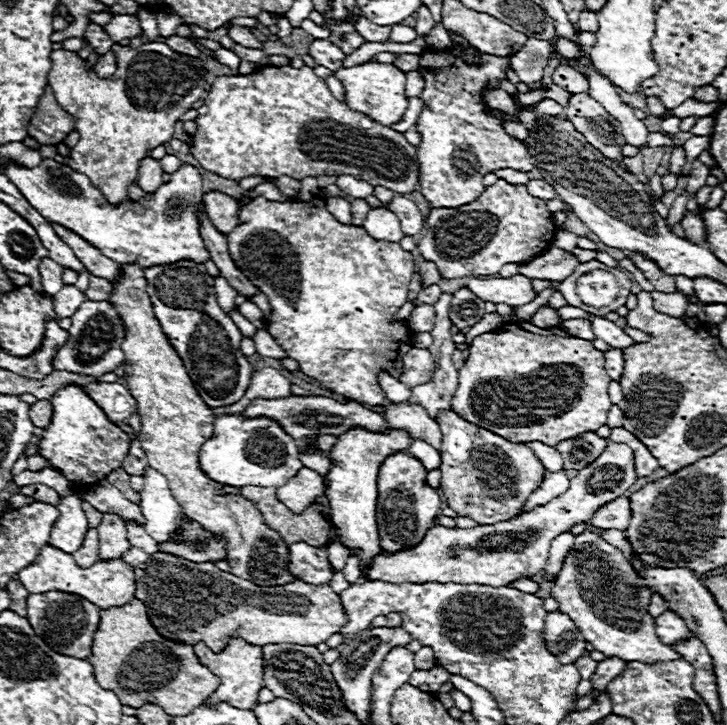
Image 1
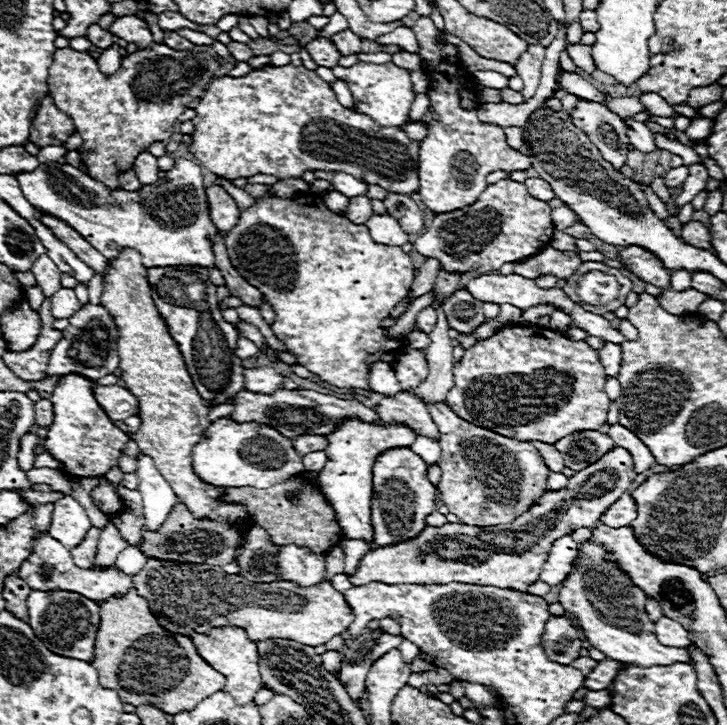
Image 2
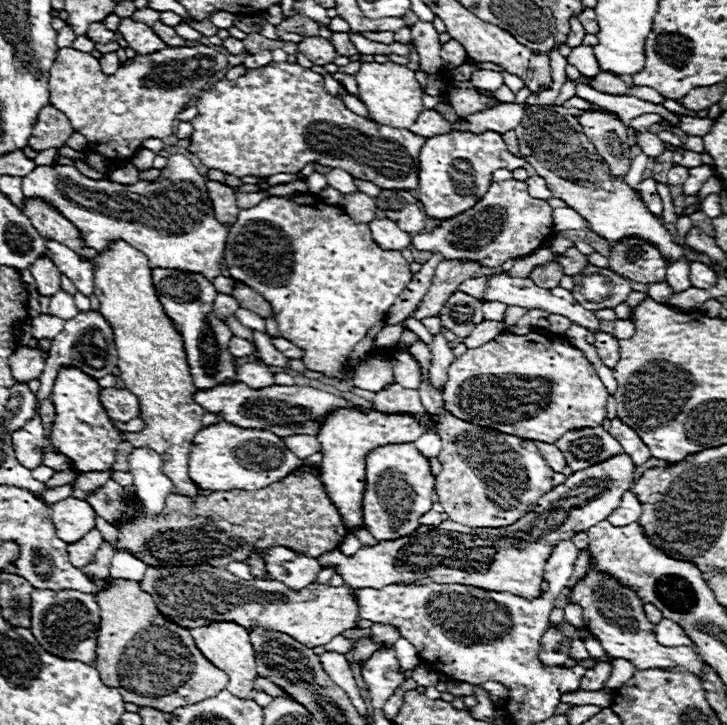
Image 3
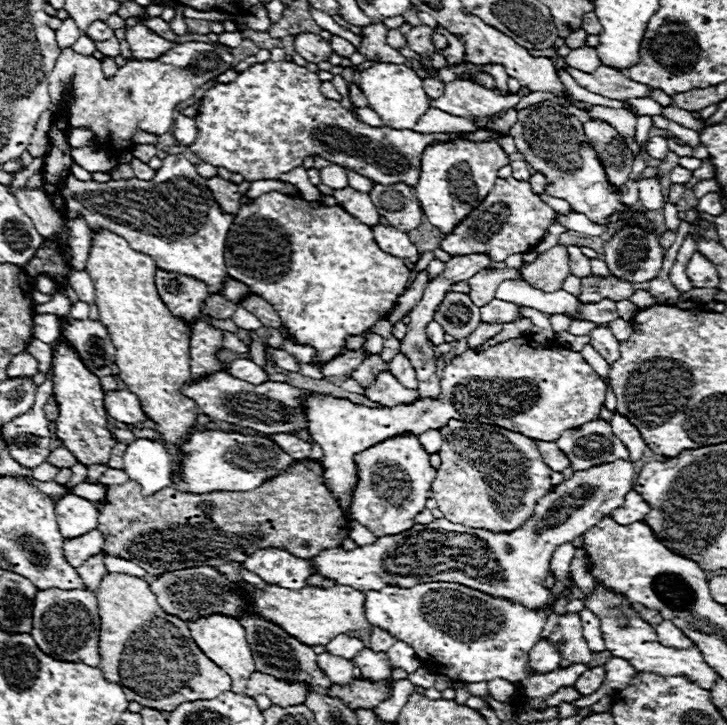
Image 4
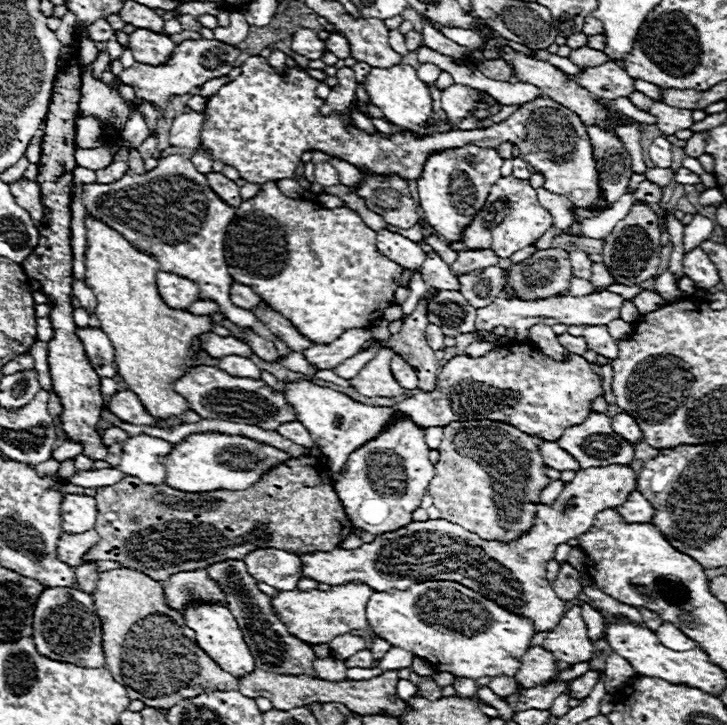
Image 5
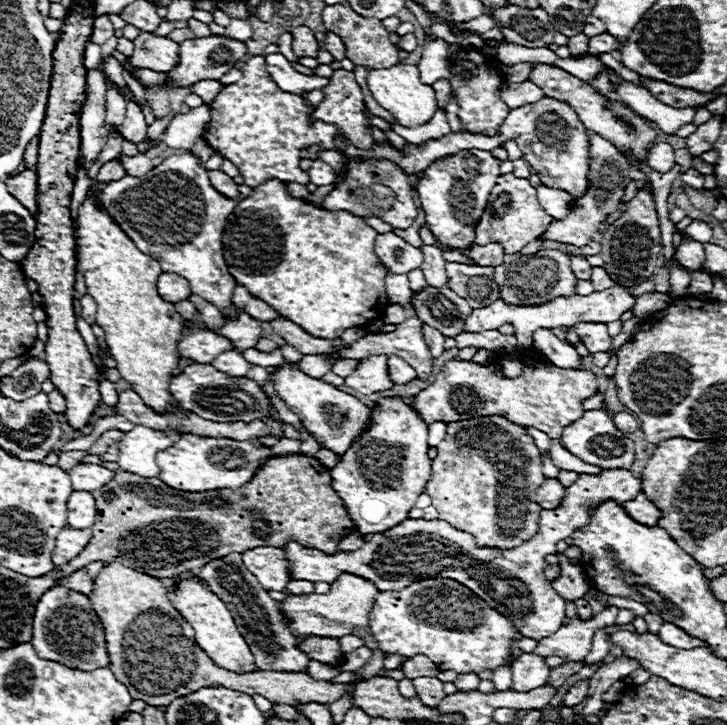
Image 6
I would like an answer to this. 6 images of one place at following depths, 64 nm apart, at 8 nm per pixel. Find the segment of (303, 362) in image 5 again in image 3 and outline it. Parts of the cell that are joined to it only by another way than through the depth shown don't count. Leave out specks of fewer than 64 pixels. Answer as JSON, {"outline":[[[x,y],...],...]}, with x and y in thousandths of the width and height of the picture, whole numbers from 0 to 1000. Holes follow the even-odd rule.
{"outline":[[[349,458],[349,466],[352,466],[352,477],[355,477],[355,483],[358,483],[358,491],[360,491],[360,499],[363,499],[363,502],[369,502],[369,505],[391,505],[391,508],[396,508],[396,494],[374,477],[369,461]]]}

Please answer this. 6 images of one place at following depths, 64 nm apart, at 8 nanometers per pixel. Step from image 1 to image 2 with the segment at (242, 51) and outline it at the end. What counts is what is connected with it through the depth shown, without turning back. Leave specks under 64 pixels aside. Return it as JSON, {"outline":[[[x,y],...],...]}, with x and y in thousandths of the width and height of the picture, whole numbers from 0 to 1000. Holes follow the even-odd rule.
{"outline":[[[316,58],[316,61],[311,61],[314,63],[314,72],[327,83],[327,86],[333,86],[333,83],[341,83],[341,80],[347,80],[349,77],[349,72],[338,63],[338,61],[333,61],[333,58]]]}

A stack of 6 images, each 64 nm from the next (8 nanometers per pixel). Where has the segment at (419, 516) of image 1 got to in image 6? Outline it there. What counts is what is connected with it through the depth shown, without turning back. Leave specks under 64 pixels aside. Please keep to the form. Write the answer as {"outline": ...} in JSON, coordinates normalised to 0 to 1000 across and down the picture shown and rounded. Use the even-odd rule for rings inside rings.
{"outline":[[[553,546],[523,549],[512,560],[506,593],[484,610],[484,618],[454,648],[457,670],[473,690],[495,737],[520,737],[561,714],[561,703],[572,695],[591,659],[594,634],[586,623],[589,585],[578,571]]]}

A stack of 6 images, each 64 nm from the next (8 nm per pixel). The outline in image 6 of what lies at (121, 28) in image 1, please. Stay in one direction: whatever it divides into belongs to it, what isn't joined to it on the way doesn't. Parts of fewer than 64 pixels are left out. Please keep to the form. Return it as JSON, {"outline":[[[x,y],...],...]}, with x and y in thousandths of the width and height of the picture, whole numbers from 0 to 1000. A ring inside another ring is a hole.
{"outline":[[[193,44],[193,50],[184,55],[184,74],[179,77],[179,88],[187,94],[231,99],[245,91],[245,69],[248,63],[226,50],[212,52],[204,44]]]}

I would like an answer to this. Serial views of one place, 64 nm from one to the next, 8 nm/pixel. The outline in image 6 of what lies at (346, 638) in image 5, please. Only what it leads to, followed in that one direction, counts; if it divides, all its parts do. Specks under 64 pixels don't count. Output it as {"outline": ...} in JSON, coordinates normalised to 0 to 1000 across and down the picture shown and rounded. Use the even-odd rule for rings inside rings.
{"outline":[[[479,874],[479,877],[470,877],[470,880],[465,880],[468,883],[468,888],[473,891],[473,899],[479,902],[479,899],[484,899],[484,897],[490,897],[492,891],[498,891],[501,888],[501,883],[498,880],[492,880],[492,877],[487,877],[487,874]]]}

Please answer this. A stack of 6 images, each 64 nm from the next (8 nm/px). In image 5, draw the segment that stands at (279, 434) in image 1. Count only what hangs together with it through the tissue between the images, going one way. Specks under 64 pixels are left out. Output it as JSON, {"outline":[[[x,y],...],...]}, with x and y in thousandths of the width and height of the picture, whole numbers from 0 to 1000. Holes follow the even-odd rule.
{"outline":[[[278,596],[278,599],[261,599],[250,610],[245,610],[234,626],[223,629],[220,637],[228,643],[228,668],[250,676],[250,679],[289,679],[289,676],[338,676],[341,670],[352,668],[355,659],[380,643],[380,637],[391,637],[399,629],[377,615],[363,615],[352,607],[333,604],[333,601],[314,601],[303,596]]]}

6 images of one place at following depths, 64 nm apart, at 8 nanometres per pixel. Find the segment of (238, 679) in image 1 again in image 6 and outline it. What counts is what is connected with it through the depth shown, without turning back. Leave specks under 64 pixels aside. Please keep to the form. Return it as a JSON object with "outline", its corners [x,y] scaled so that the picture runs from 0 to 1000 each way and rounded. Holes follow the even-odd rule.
{"outline":[[[259,786],[259,789],[250,789],[245,797],[239,797],[234,811],[231,811],[231,825],[234,825],[237,836],[242,841],[248,841],[253,855],[267,866],[270,888],[292,908],[292,913],[297,919],[303,919],[308,924],[316,924],[316,927],[325,927],[325,930],[338,930],[338,927],[355,924],[355,919],[349,916],[349,905],[347,905],[341,888],[336,886],[333,874],[327,872],[316,841],[289,814],[286,803],[278,800],[275,792]]]}

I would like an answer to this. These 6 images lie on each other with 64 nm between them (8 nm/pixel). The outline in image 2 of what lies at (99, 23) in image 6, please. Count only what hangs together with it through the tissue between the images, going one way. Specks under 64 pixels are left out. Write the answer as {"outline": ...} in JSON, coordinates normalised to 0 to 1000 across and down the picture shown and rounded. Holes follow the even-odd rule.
{"outline":[[[124,36],[121,44],[118,44],[118,52],[121,52],[129,63],[135,63],[135,66],[140,66],[140,69],[146,69],[146,66],[151,66],[151,63],[157,61],[157,47],[151,47],[149,41],[143,41],[143,39],[138,39],[138,36]]]}

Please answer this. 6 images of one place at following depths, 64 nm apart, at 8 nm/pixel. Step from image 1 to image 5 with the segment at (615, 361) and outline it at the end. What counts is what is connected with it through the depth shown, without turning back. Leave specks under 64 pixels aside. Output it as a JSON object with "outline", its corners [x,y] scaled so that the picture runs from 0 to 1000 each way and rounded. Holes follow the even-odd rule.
{"outline":[[[806,450],[803,466],[809,480],[820,488],[834,491],[836,497],[845,497],[850,491],[850,472],[836,461],[834,450]]]}

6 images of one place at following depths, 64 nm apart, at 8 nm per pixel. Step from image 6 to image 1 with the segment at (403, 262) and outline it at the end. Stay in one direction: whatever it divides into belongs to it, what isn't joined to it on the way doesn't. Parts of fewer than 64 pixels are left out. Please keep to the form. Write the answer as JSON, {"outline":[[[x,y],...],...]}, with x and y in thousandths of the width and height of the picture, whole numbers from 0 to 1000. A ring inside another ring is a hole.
{"outline":[[[512,287],[498,312],[517,331],[550,334],[556,328],[556,320],[550,317],[550,306],[545,295],[539,295],[534,287]]]}

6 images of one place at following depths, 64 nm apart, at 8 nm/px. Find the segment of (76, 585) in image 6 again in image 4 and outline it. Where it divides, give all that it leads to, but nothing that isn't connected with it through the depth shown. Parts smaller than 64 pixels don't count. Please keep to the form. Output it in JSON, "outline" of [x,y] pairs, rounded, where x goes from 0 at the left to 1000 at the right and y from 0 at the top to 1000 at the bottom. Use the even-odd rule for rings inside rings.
{"outline":[[[132,764],[132,767],[127,767],[127,770],[121,770],[113,781],[107,781],[107,792],[110,792],[110,797],[116,800],[116,806],[118,806],[118,811],[121,814],[132,814],[135,811],[135,806],[138,806],[138,800],[143,797],[143,792],[149,789],[146,783],[143,783],[143,764]]]}

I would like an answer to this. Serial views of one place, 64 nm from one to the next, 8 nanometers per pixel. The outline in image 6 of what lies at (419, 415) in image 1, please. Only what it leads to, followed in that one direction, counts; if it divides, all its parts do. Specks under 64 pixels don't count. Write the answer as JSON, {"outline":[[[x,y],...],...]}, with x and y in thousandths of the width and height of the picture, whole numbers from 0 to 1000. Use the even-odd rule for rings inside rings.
{"outline":[[[512,491],[495,497],[490,510],[476,519],[476,532],[498,541],[498,543],[514,543],[539,535],[542,530],[534,521],[534,491]]]}

